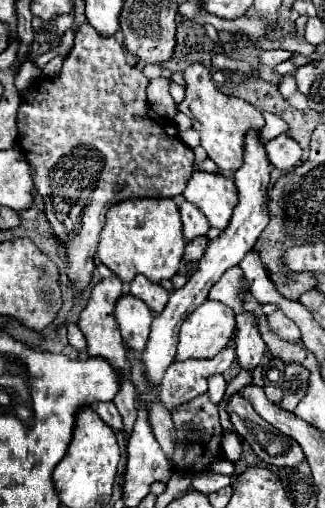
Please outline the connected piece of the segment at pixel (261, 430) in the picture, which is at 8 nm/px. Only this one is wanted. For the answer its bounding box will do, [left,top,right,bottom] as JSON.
[225,392,305,466]

